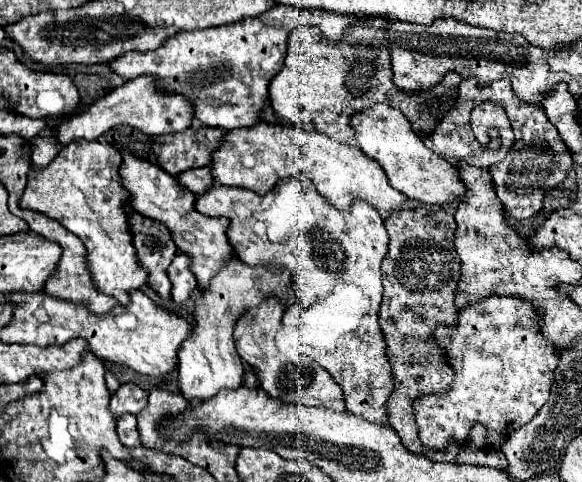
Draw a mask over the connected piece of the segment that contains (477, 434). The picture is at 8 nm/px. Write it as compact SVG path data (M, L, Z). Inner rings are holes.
M474 424L474 428L472 428L466 444L472 446L472 448L476 448L476 450L484 450L484 448L488 448L484 436L486 436L486 428L482 424Z

